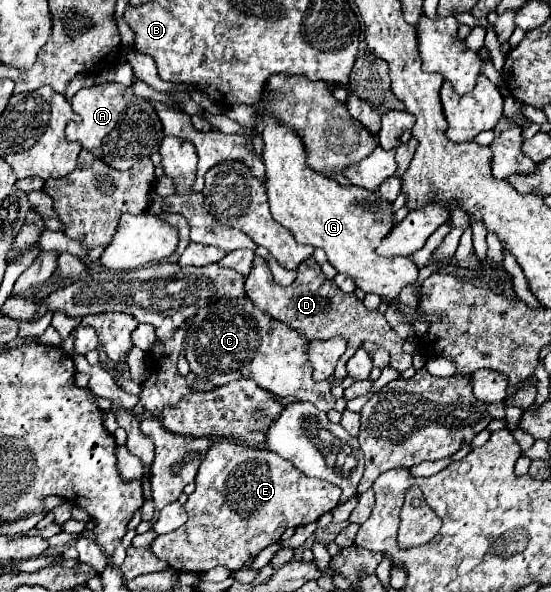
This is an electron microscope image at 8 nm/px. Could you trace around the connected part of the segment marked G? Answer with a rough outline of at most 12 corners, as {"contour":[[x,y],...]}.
{"contour":[[263,113],[273,219],[337,273],[397,303],[417,279],[381,257],[393,227],[377,191],[311,169],[299,133]]}

